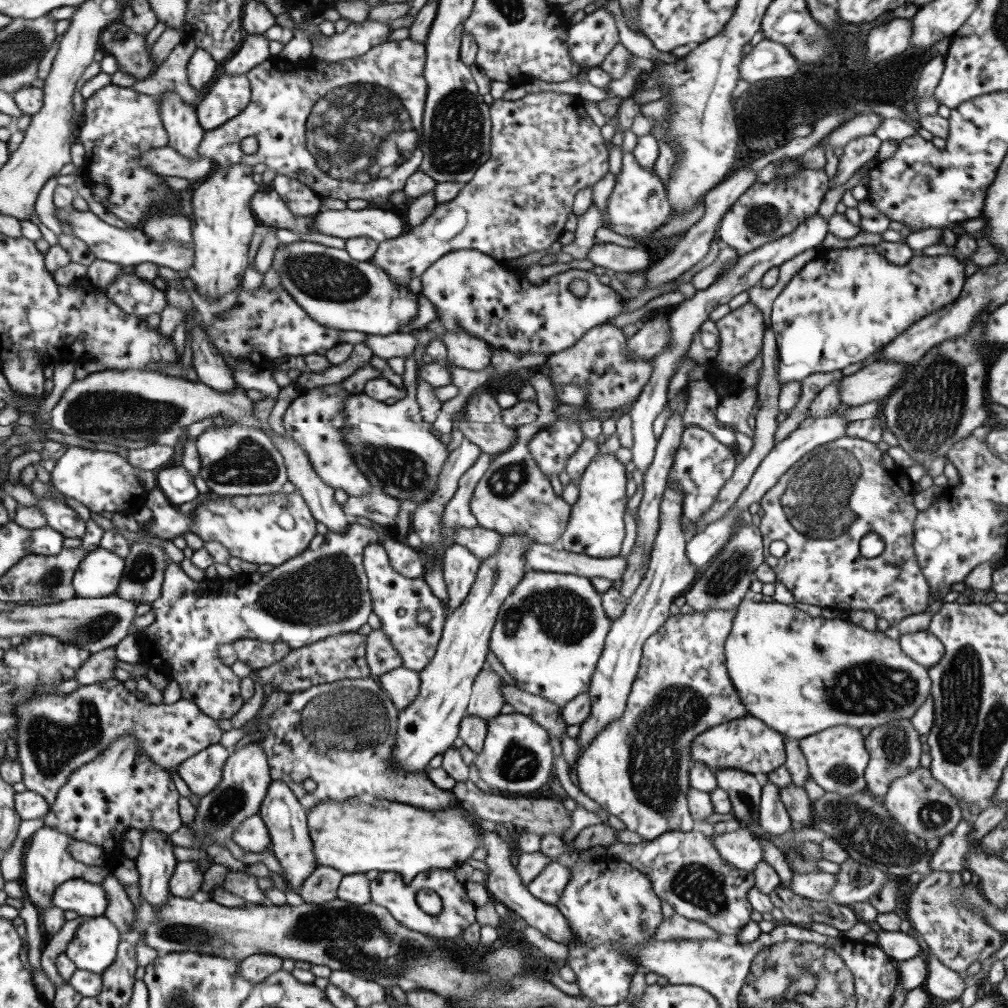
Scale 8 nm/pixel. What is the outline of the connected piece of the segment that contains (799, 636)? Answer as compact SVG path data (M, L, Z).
M751 591L746 593L746 596L742 598L736 608L736 617L732 620L730 635L726 638L726 643L724 643L726 670L728 670L728 678L730 678L733 688L736 690L738 698L740 698L740 702L745 706L749 715L759 718L765 725L780 731L787 739L803 739L811 734L822 732L822 730L826 730L831 726L848 725L855 729L860 729L863 726L876 728L881 724L900 720L900 718L911 719L912 715L916 714L916 708L920 708L928 700L928 696L931 694L929 670L912 661L912 658L908 658L901 650L897 640L892 640L884 632L878 630L870 632L870 630L865 630L862 626L856 626L851 621L846 622L840 618L812 618L812 616L793 605L778 603L774 600L755 602L753 601L753 596L754 593Z

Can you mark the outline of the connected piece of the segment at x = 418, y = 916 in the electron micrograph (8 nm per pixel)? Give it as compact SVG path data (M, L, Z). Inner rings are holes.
M430 869L417 874L409 881L396 873L379 872L376 879L370 883L370 902L388 909L389 913L398 922L401 922L401 925L421 932L427 937L438 940L452 937L461 938L464 930L477 921L477 908L467 896L465 883L458 881L453 872L453 869ZM422 888L434 890L442 899L442 910L440 913L436 915L427 914L418 907L415 895Z

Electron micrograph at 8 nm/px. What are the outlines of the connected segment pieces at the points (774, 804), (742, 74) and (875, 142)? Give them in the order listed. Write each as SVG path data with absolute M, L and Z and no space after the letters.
M767 781L761 787L759 826L763 832L772 836L780 836L793 823L787 808L784 806L780 796L780 788L773 782Z
M765 38L743 56L739 66L739 78L749 83L786 78L798 72L801 66L801 62L784 45Z
M875 135L856 138L844 147L844 154L839 158L836 177L829 182L832 189L842 186L850 180L860 167L876 158L882 141Z

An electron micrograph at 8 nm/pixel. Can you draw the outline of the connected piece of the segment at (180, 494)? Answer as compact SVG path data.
M172 464L157 471L157 486L174 506L192 502L199 496L194 477L182 465Z

